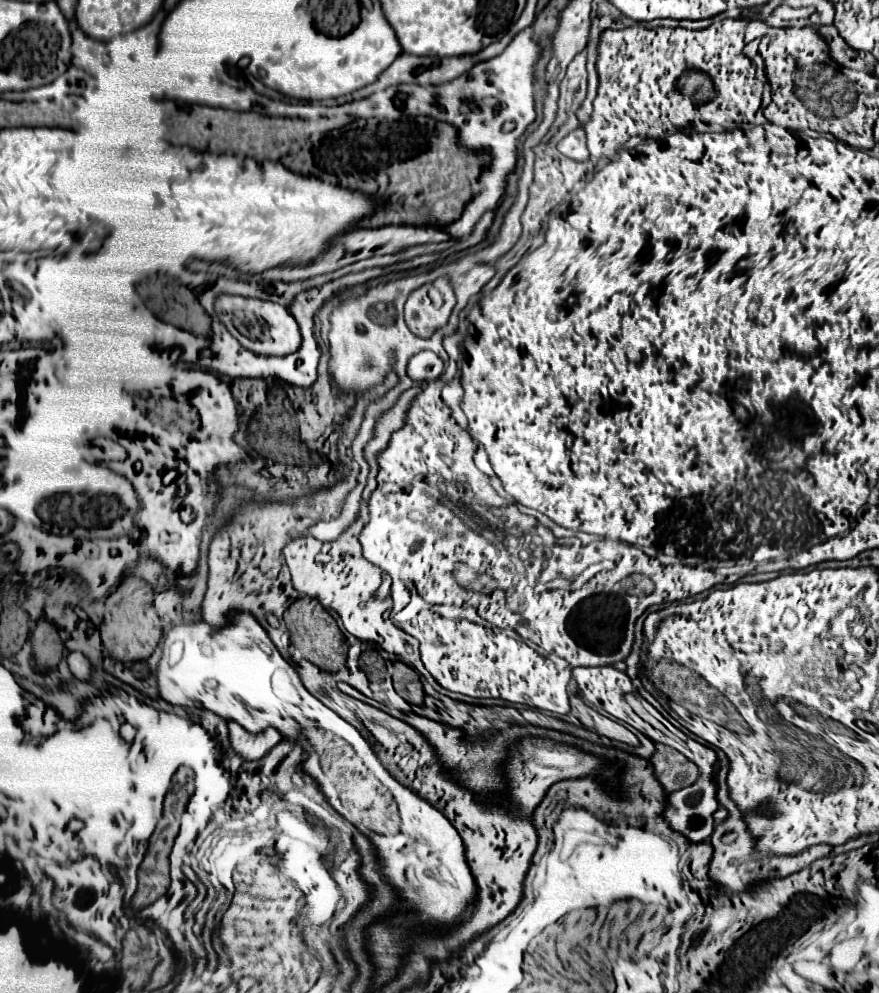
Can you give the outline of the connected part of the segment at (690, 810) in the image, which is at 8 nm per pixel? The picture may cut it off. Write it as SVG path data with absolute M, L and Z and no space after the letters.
M698 776L698 780L694 784L666 794L666 808L664 808L662 818L666 820L666 824L674 832L682 834L690 842L704 842L712 834L712 828L714 828L714 818L712 816L714 816L716 810L718 810L718 802L716 802L714 778L712 778L712 782L704 782L704 778Z

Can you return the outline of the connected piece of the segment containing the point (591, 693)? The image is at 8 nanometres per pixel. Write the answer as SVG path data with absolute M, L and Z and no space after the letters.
M610 666L596 668L572 668L572 678L578 686L578 692L594 708L606 710L620 722L628 722L628 704L622 700L624 694L630 694L634 686L624 672L618 672Z

